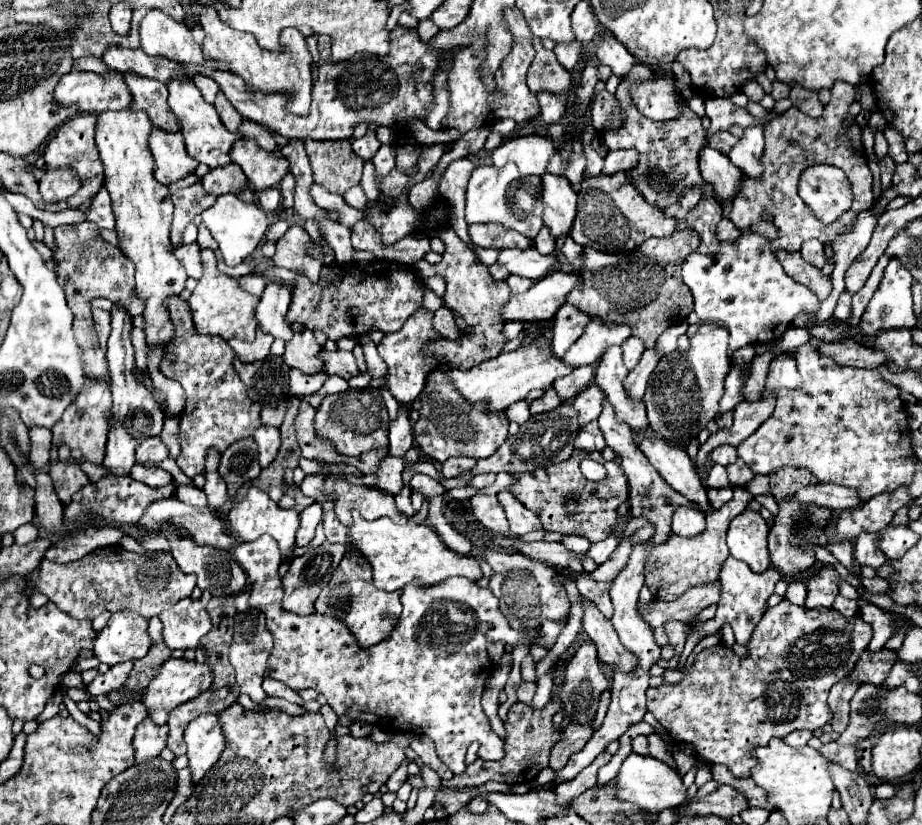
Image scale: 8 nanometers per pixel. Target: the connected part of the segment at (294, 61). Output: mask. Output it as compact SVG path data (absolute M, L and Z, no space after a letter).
M203 7L201 9L201 27L205 31L205 43L203 43L203 53L205 59L213 61L223 61L229 65L229 71L239 75L245 85L253 93L287 93L293 99L287 103L287 111L295 115L309 115L309 105L311 105L312 93L312 57L307 49L305 37L297 29L285 29L281 31L281 45L291 51L265 51L257 45L255 37L249 33L241 33L225 25L213 7Z

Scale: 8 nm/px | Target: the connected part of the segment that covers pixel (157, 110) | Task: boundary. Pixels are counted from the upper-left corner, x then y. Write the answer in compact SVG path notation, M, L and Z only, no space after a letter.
M125 73L125 85L133 95L133 109L147 111L151 123L165 131L179 131L177 119L167 105L167 87L157 79L145 79L141 75Z

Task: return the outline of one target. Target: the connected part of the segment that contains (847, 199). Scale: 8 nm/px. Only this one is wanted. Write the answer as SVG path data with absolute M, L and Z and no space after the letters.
M813 165L801 173L799 197L822 223L832 223L851 205L851 183L845 173L829 165Z

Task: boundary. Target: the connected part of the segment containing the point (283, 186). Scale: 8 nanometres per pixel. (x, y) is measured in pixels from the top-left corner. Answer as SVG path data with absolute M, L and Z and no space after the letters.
M287 173L283 177L283 181L279 183L279 191L283 195L283 205L285 207L291 207L293 205L293 193L295 193L295 179L291 173Z

